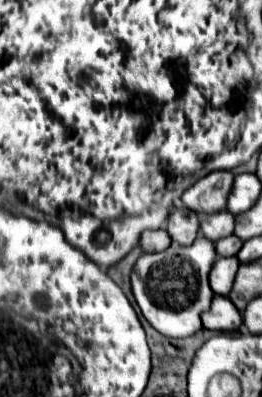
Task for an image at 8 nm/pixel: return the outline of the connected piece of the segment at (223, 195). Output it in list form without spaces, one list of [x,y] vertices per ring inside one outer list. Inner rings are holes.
[[[211,172],[195,182],[183,196],[183,204],[197,214],[221,212],[227,208],[227,192],[231,192],[233,172]]]

